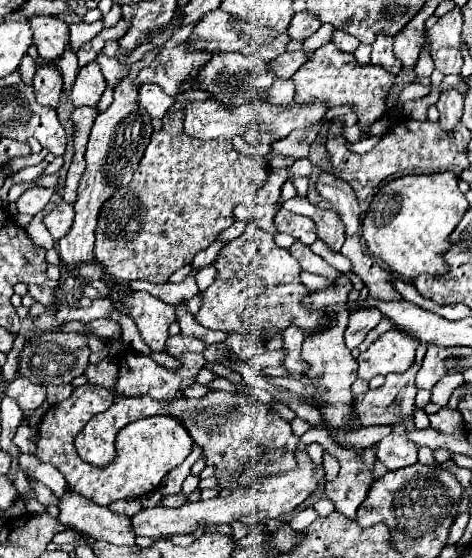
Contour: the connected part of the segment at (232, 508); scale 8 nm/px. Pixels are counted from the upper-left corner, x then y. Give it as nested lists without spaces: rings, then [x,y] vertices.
[[[299,451],[297,453],[297,469],[289,471],[289,473],[281,473],[281,477],[269,477],[265,481],[257,481],[257,485],[251,485],[249,489],[237,489],[233,491],[229,497],[215,497],[209,501],[197,501],[191,503],[187,501],[185,505],[177,507],[177,509],[169,509],[169,507],[147,507],[141,509],[139,513],[135,513],[131,517],[131,527],[135,531],[135,535],[145,535],[145,537],[169,537],[175,533],[191,533],[199,523],[207,523],[207,525],[223,525],[223,523],[231,523],[235,519],[241,519],[247,513],[255,513],[255,511],[263,511],[267,513],[269,519],[277,519],[283,513],[293,511],[299,503],[303,503],[315,489],[317,485],[323,481],[323,469],[315,469],[315,465],[311,463],[309,455]]]

